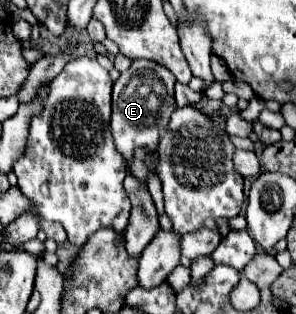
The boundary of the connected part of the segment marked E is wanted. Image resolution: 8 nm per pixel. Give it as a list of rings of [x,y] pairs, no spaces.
[[[135,59],[127,71],[123,71],[113,87],[113,115],[111,115],[111,133],[117,149],[129,163],[133,151],[137,147],[157,149],[161,133],[165,133],[169,119],[175,111],[175,95],[173,95],[175,77],[165,69],[165,65],[157,65],[155,61]]]

